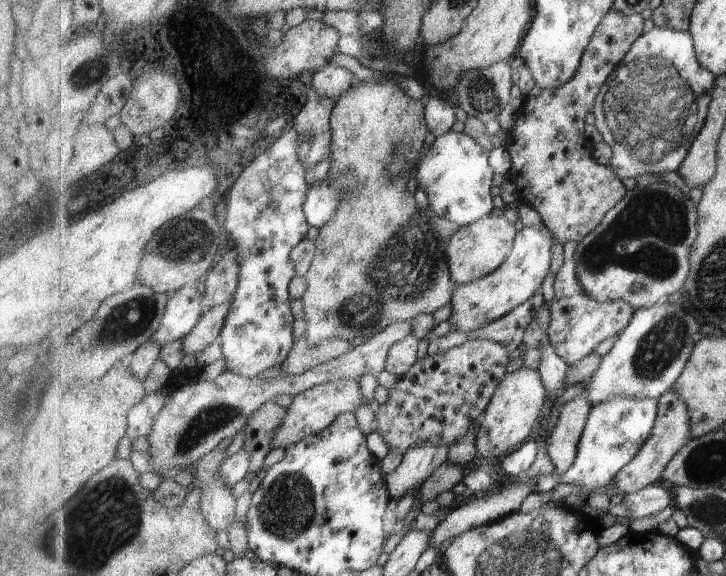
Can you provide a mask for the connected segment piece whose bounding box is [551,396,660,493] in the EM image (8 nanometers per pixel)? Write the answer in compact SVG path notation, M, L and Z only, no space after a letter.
M613 396L607 402L593 406L580 438L573 466L560 475L558 482L553 482L551 488L566 482L581 486L589 493L608 490L617 473L636 458L645 442L649 440L655 428L659 407L659 400L633 396Z

